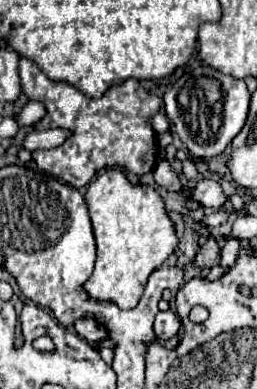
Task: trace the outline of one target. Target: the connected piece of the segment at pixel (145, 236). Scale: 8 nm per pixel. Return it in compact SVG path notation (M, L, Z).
M121 168L103 170L87 186L85 202L97 240L97 262L91 278L83 284L95 300L115 302L119 308L135 308L143 296L147 278L173 254L177 236L159 194L141 184L131 184Z

